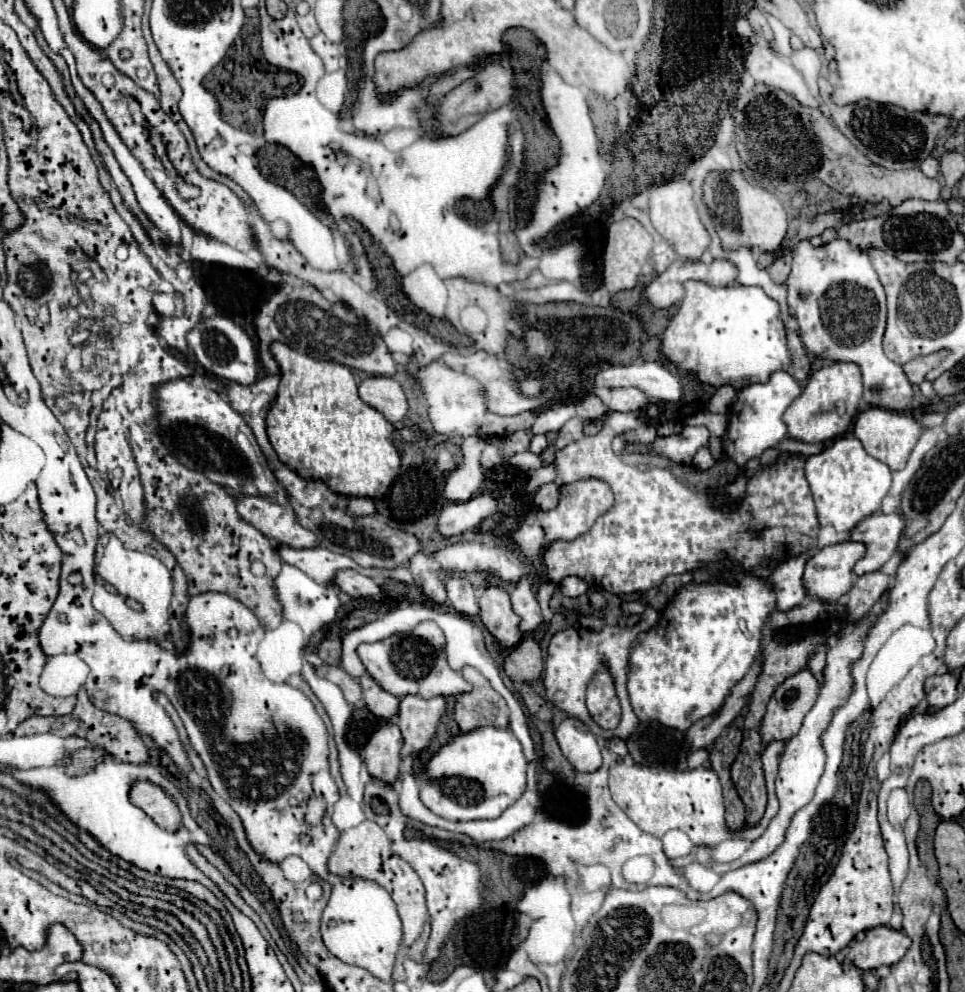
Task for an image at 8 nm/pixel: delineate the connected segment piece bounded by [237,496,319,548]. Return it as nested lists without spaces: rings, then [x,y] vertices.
[[[243,496],[237,500],[237,510],[243,520],[253,524],[267,538],[291,548],[315,548],[315,534],[303,528],[291,506],[279,506],[261,496]]]

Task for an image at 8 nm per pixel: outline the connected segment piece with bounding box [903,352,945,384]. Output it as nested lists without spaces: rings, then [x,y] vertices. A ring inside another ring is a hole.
[[[935,352],[935,354],[929,354],[929,356],[919,356],[919,358],[913,358],[911,362],[903,364],[903,370],[909,378],[911,384],[921,384],[925,380],[925,374],[935,368],[941,360],[945,358],[945,352]]]

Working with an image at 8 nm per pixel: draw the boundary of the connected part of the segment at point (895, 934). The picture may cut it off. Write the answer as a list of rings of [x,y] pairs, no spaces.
[[[875,926],[875,928],[867,930],[865,938],[851,948],[851,956],[859,970],[875,970],[883,964],[887,964],[887,966],[897,964],[909,950],[909,946],[911,946],[911,938],[903,930],[893,930],[891,926]]]

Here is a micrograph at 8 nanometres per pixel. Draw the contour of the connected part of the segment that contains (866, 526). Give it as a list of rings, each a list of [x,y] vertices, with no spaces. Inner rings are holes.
[[[875,512],[863,518],[851,532],[853,542],[863,542],[867,554],[855,564],[855,574],[867,574],[879,570],[899,546],[899,536],[903,532],[903,514],[883,514]]]

